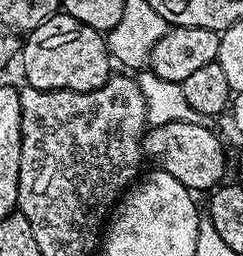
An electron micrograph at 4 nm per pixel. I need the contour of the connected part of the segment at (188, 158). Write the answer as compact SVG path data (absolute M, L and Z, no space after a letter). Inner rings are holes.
M196 119L153 125L142 138L145 158L153 161L156 169L166 171L178 179L186 188L193 191L211 190L225 180L224 149L220 141L207 129L207 124ZM212 185L212 186L211 186Z

